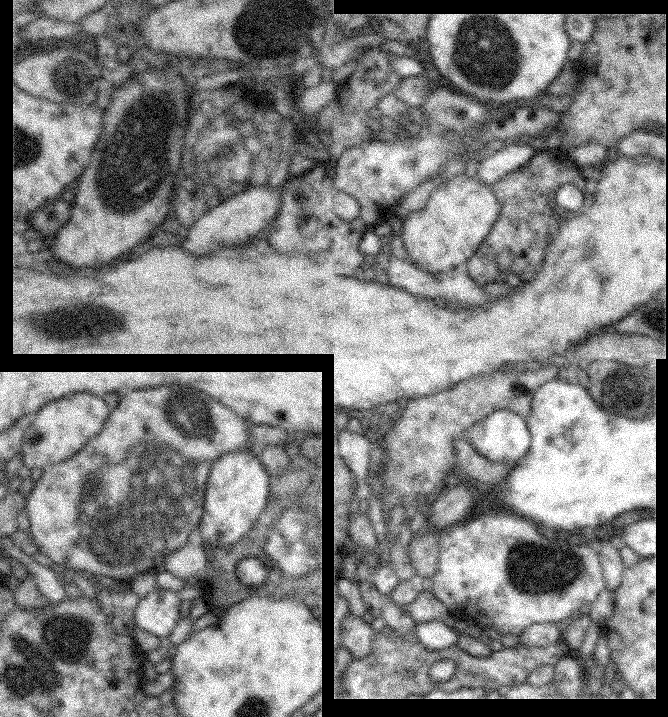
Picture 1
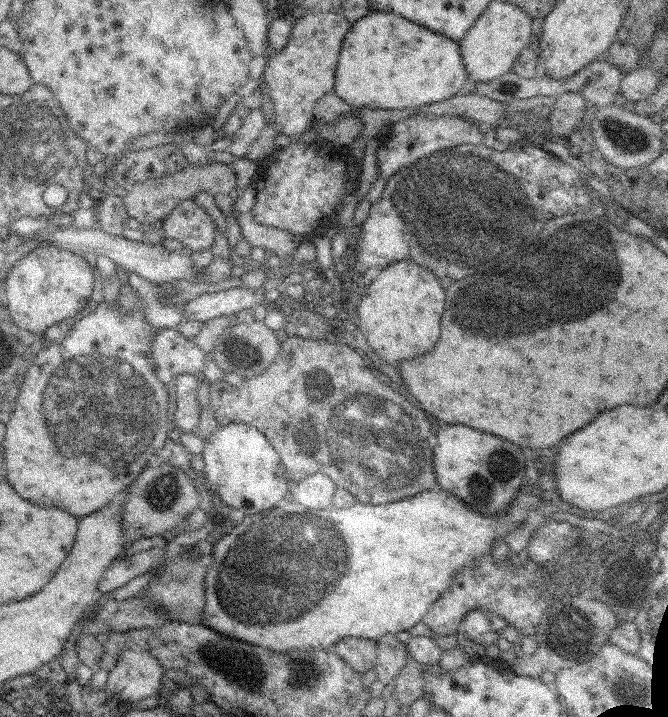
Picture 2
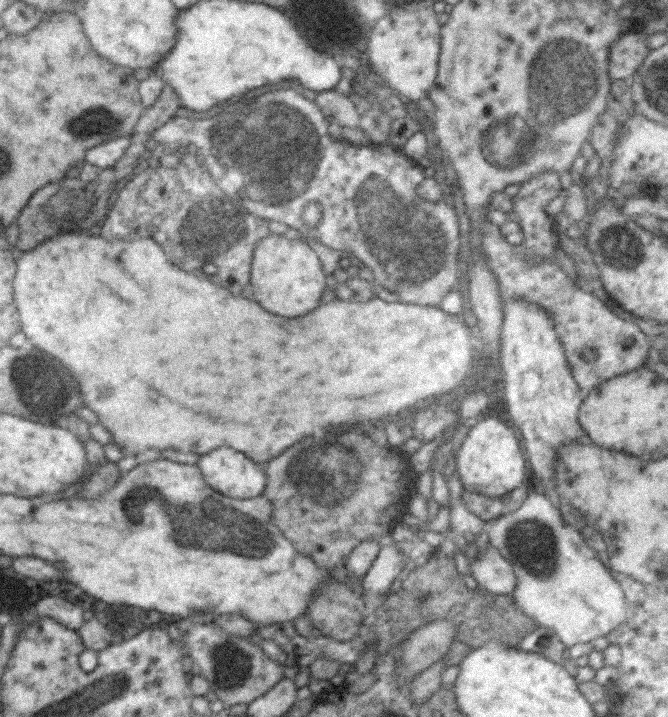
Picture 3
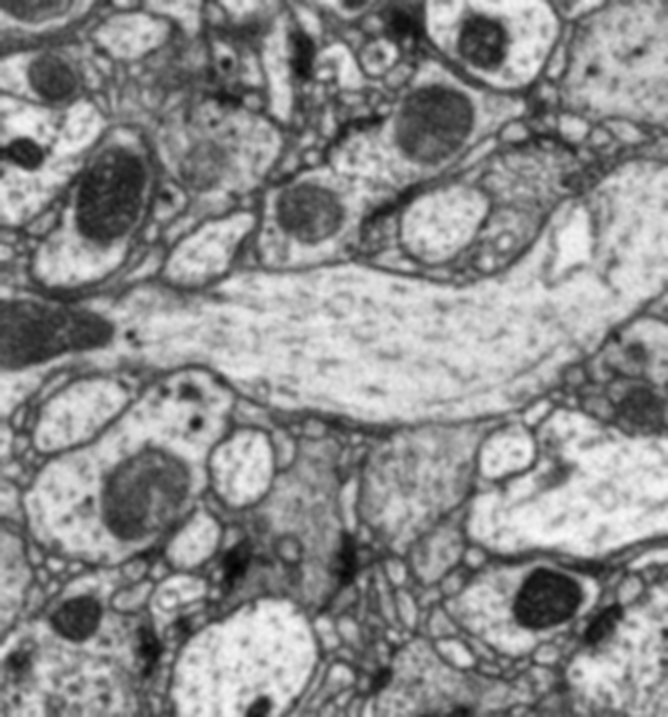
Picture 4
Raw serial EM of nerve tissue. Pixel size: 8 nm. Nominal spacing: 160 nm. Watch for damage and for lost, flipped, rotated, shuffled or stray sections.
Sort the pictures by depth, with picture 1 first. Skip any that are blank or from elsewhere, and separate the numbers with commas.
1, 4, 3, 2

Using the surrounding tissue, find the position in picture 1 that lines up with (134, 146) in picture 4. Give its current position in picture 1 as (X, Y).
(147, 141)

